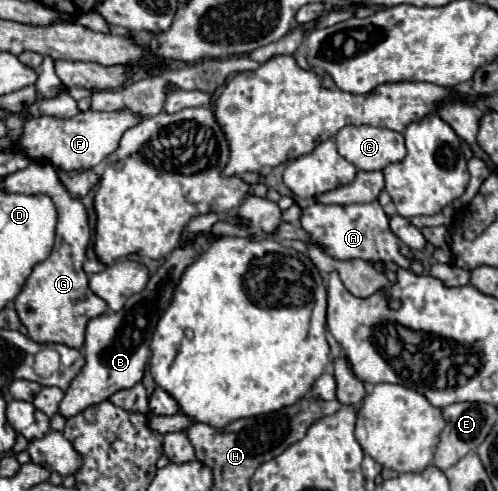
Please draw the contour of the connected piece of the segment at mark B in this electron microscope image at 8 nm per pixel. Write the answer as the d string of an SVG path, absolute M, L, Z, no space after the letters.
M198 237L196 241L190 241L182 249L180 247L174 249L170 253L170 257L158 267L158 271L150 277L144 291L132 295L122 311L100 315L88 323L86 343L84 343L84 361L86 363L84 363L82 371L78 373L78 377L70 383L66 395L60 403L58 415L62 415L64 419L74 417L74 415L82 413L84 409L88 409L88 405L98 405L98 403L110 399L114 393L118 393L122 389L130 389L142 381L144 367L152 355L150 341L152 341L156 323L158 323L160 315L164 313L164 307L168 307L168 299L172 299L172 291L174 291L176 283L180 281L184 267L188 267L188 263L192 263L192 259L196 259L200 245L204 245L204 243L208 243L208 239Z

